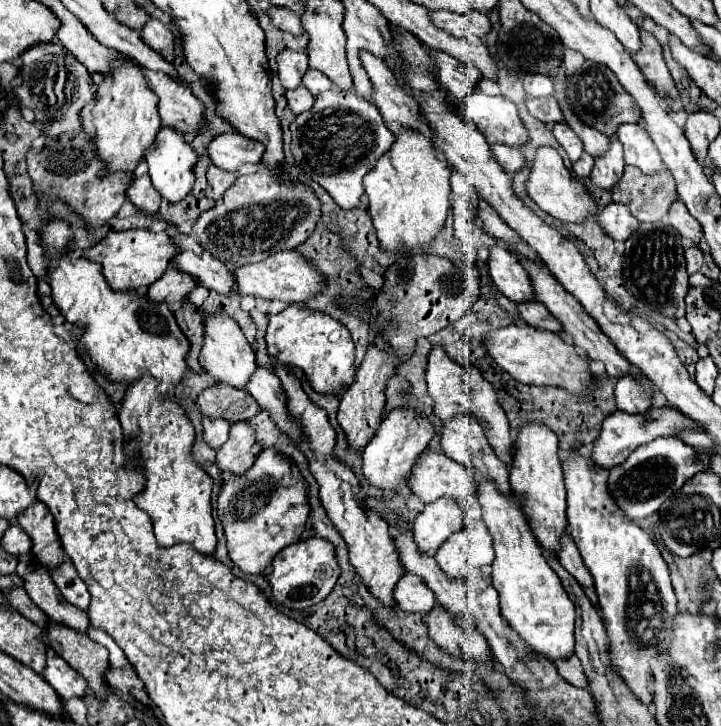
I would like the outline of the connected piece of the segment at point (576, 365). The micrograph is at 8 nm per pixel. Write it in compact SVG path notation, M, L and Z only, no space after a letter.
M510 324L506 328L484 334L482 346L500 368L504 368L514 380L522 384L552 384L578 394L590 382L590 370L586 360L576 352L572 344L566 344L554 332L542 332L532 326Z

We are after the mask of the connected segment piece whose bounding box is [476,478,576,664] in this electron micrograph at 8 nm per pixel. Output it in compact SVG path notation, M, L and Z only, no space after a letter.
M484 478L478 480L478 502L482 506L482 518L494 540L496 558L492 562L494 588L500 594L500 614L508 626L522 638L528 656L546 658L556 664L574 656L574 602L562 588L556 572L546 564L536 536L528 528L526 516L514 496L502 496Z

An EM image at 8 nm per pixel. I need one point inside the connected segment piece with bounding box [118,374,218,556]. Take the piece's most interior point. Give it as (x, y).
(176, 496)

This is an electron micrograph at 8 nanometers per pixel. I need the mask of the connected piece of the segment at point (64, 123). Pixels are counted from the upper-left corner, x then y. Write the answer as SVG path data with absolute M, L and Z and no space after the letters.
M40 42L38 46L30 46L30 50L20 54L20 60L20 86L14 88L14 96L20 110L28 108L34 112L34 122L42 126L46 144L58 142L60 134L70 134L70 138L74 138L72 134L80 134L80 112L96 98L88 68L72 58L72 54L58 42Z

